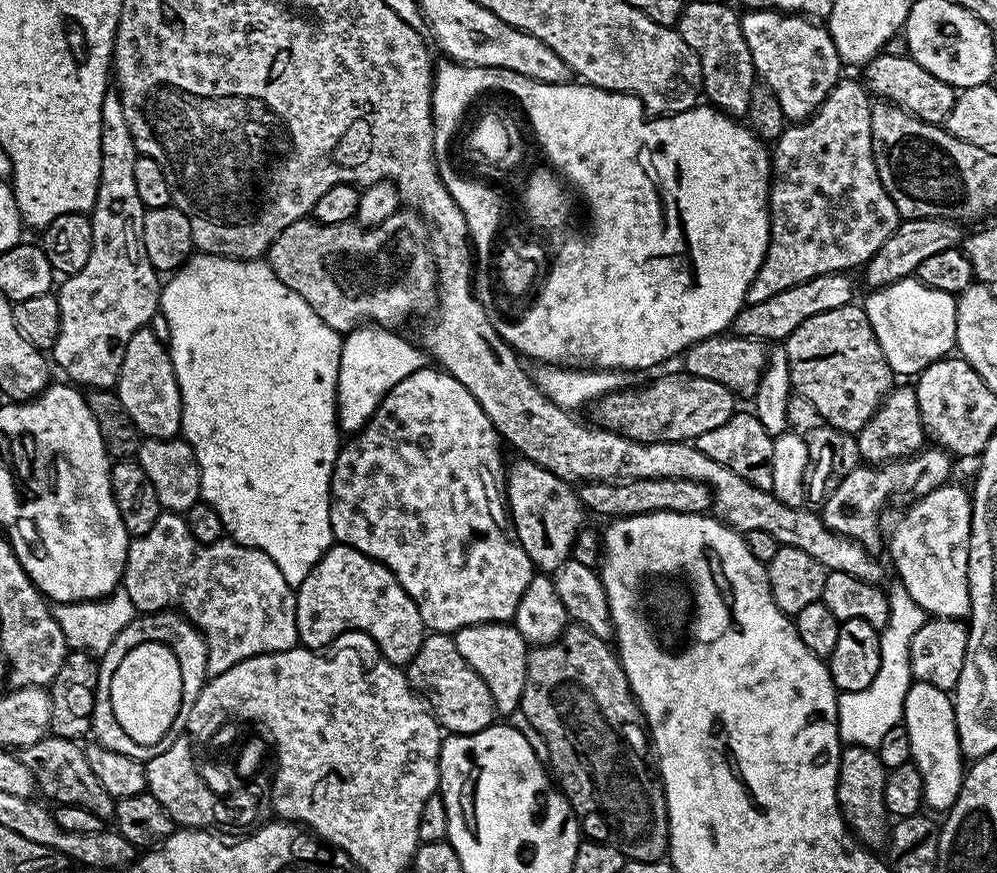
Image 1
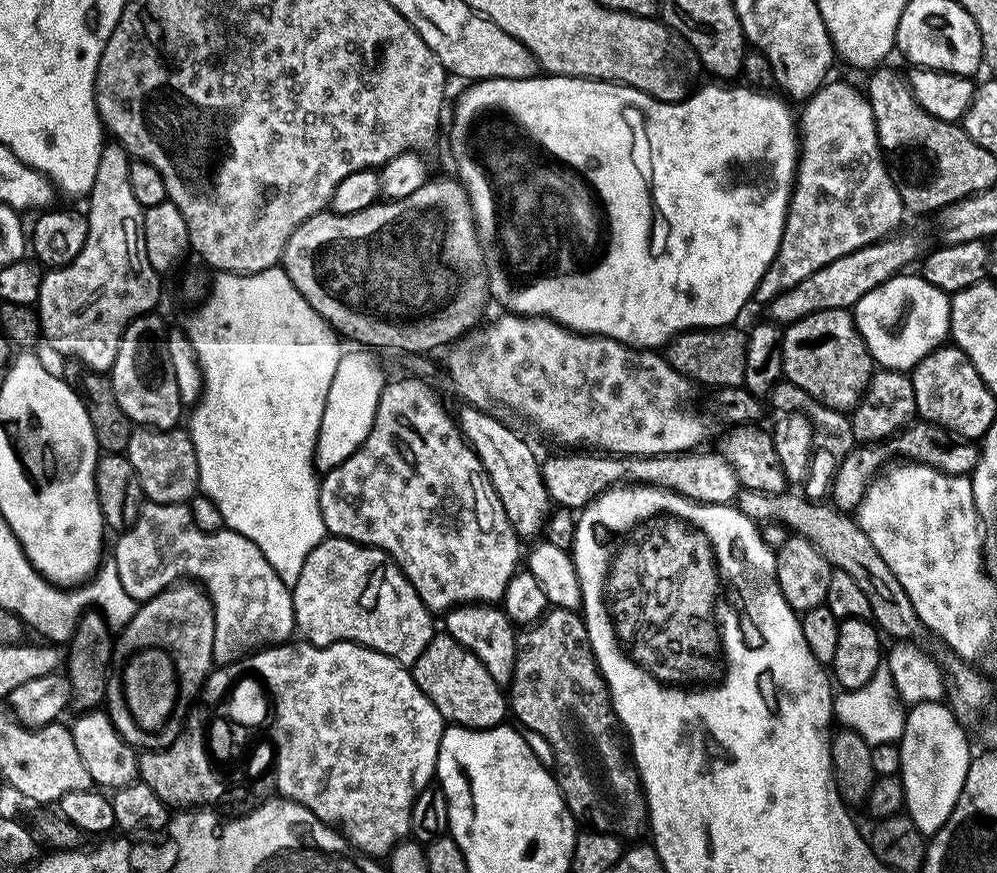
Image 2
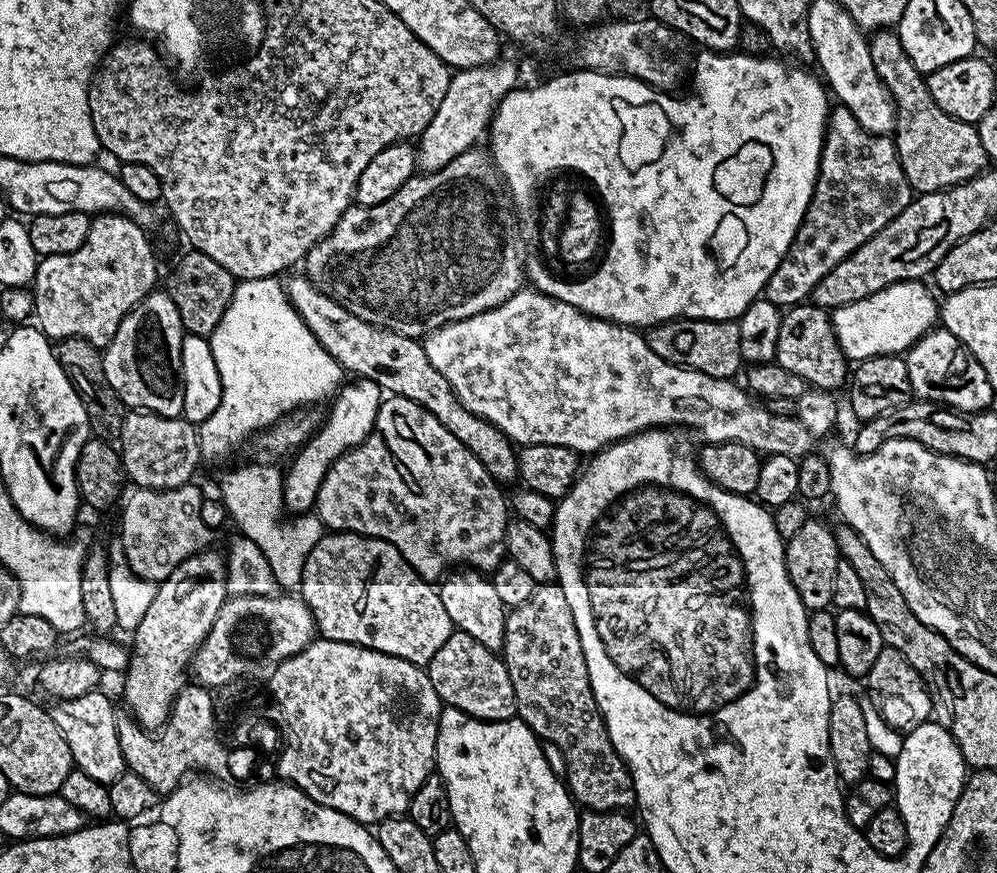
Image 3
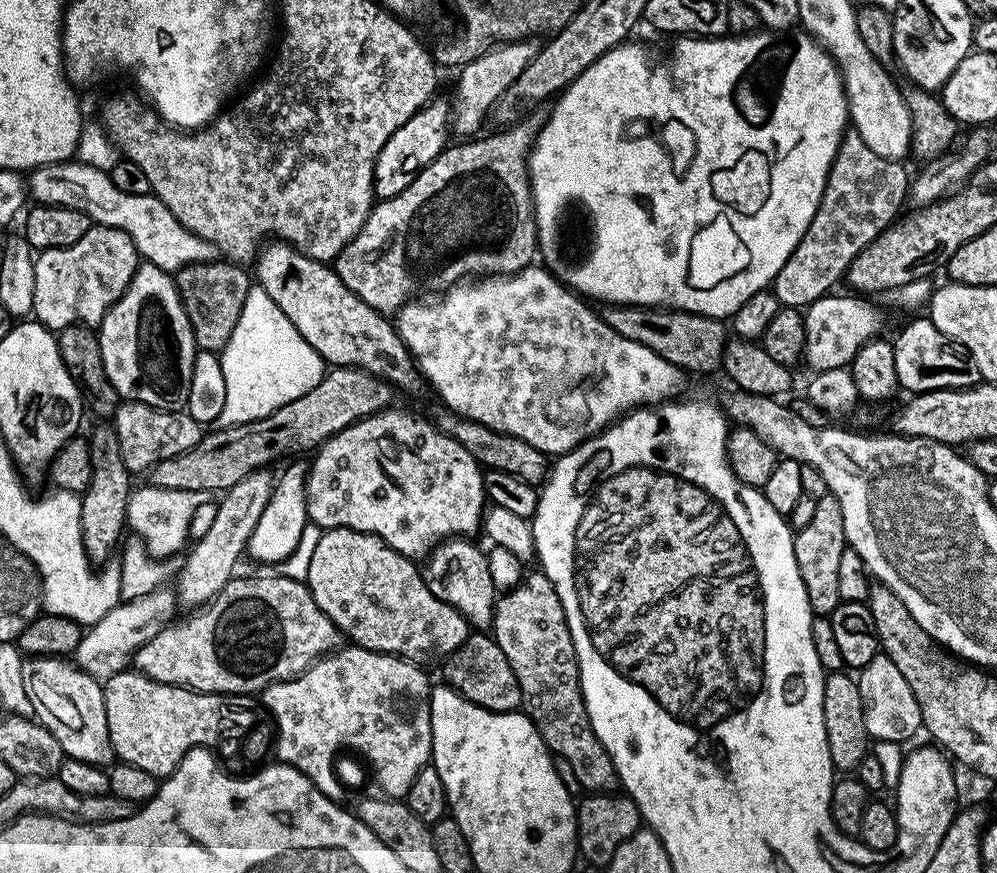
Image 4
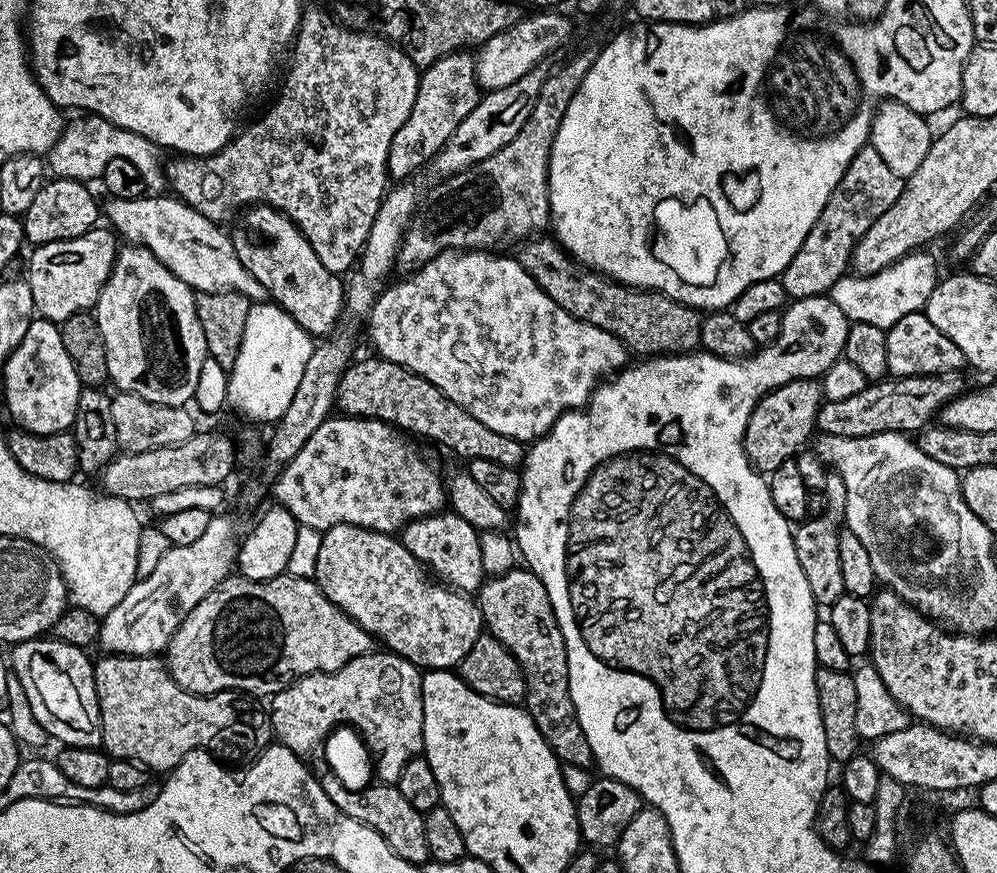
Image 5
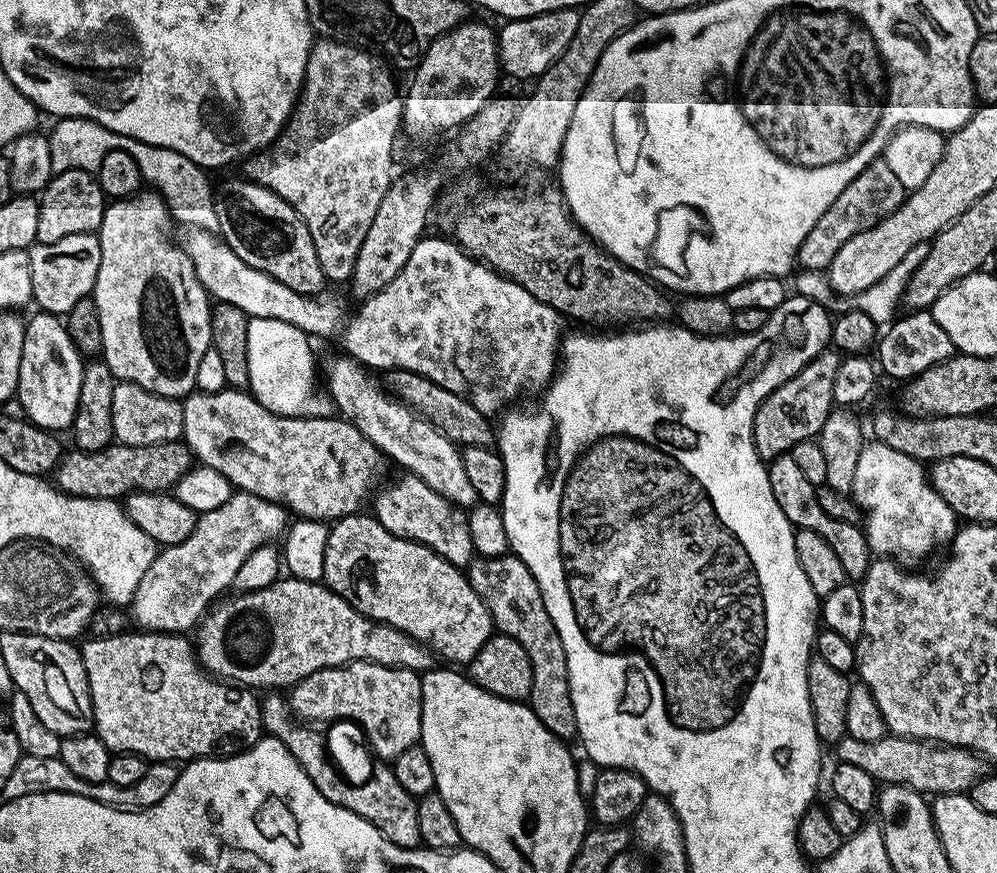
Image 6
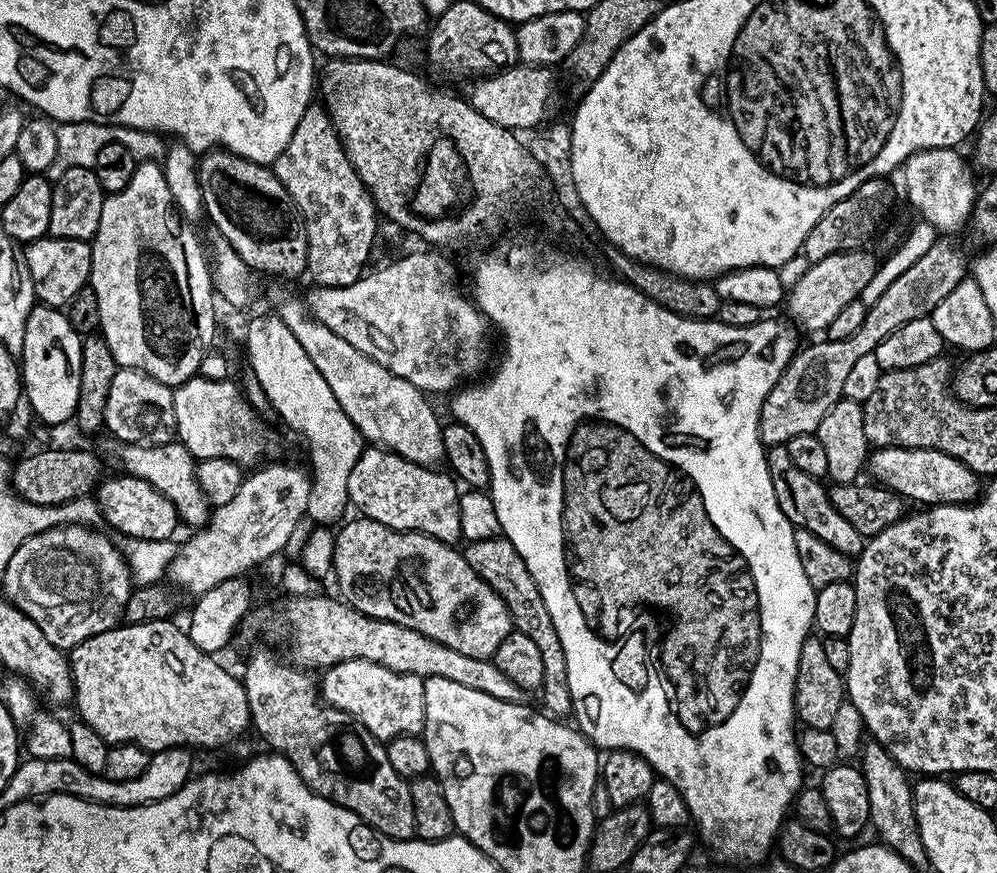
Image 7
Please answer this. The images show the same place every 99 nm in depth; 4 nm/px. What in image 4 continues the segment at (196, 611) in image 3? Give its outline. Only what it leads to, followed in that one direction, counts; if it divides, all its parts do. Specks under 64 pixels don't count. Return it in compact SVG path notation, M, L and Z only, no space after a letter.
M257 470L219 497L214 523L200 540L191 545L192 553L185 558L184 565L179 565L174 580L174 591L183 607L185 604L188 610L199 609L213 600L233 579L236 563L247 553L250 534L254 534L254 526L258 526L258 518L262 518L262 510L266 510L266 502L270 502L274 487L274 476L270 473Z

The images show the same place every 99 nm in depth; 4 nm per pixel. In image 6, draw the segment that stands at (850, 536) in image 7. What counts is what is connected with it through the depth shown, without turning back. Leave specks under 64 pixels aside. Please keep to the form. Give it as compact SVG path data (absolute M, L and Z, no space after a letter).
M785 454L776 457L767 465L767 469L770 490L774 490L774 502L778 502L782 506L789 522L800 528L814 530L822 538L826 538L826 542L830 542L834 554L838 554L838 559L842 562L845 577L852 582L863 580L874 559L872 547L868 545L868 538L864 534L863 527L859 523L851 524L840 521L838 518L832 518L818 506L817 485L806 482L802 470L798 470L798 465L794 463L792 455Z

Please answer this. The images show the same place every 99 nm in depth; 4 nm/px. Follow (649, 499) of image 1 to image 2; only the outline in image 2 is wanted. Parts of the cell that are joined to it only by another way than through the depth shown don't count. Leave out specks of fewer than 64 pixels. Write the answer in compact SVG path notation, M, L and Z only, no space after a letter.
M560 450L557 456L544 456L540 473L553 505L564 510L579 510L598 498L608 488L627 482L629 485L651 484L653 488L668 488L703 504L732 504L742 487L734 466L719 451L693 450L675 456L633 456L621 458L615 454L597 454L592 450Z

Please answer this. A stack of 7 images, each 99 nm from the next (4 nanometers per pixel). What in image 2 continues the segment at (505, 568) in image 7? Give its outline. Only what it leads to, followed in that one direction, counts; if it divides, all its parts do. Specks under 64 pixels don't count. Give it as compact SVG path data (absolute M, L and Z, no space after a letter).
M549 607L536 623L527 625L517 635L516 661L510 685L510 712L521 720L524 728L538 730L538 734L550 742L554 750L554 775L560 793L577 821L584 823L585 820L589 829L609 832L628 842L640 838L635 836L643 832L645 835L648 803L644 797L644 786L640 783L630 749L618 727L608 687L596 664L584 618L579 611Z

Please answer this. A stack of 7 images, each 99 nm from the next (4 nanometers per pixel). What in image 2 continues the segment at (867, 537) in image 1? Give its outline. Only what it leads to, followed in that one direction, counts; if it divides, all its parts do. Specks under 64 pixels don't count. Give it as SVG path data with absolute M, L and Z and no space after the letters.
M923 418L917 419L883 443L868 442L863 446L853 448L850 454L846 454L842 466L838 466L838 474L833 478L830 489L831 503L835 504L840 511L849 514L855 513L866 490L885 463L884 448L888 452L897 452L900 455L897 457L903 458L905 461L929 464L932 468L945 472L948 476L968 476L976 469L976 463L980 460L980 448L973 441L959 436L949 428L942 427L941 424L932 424Z

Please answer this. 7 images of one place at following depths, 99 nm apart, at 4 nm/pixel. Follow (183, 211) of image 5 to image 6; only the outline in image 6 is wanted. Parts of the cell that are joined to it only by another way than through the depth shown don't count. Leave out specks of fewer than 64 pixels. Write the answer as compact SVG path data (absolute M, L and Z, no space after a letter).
M188 228L184 233L184 252L190 262L194 262L194 270L213 301L236 306L249 318L274 318L288 322L312 338L332 336L339 330L344 308L338 301L303 296L290 290L290 286L282 286L278 278L270 278L270 274L262 274L262 270L246 266L246 262L242 262L242 258L238 258L238 254L234 254L234 250L230 250L228 243L217 234L198 228Z

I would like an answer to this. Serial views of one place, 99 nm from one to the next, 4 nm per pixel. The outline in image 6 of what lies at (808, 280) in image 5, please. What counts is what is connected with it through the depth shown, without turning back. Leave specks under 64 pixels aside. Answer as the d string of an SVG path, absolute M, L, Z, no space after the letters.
M877 158L869 162L866 170L830 202L830 210L814 222L814 230L802 238L802 246L796 251L796 258L801 269L806 271L816 271L823 273L834 262L834 254L842 250L845 242L850 242L854 234L862 234L862 230L870 230L870 226L878 226L882 218L886 218L904 200L906 190L902 182L898 182L894 170L886 166L882 158Z

